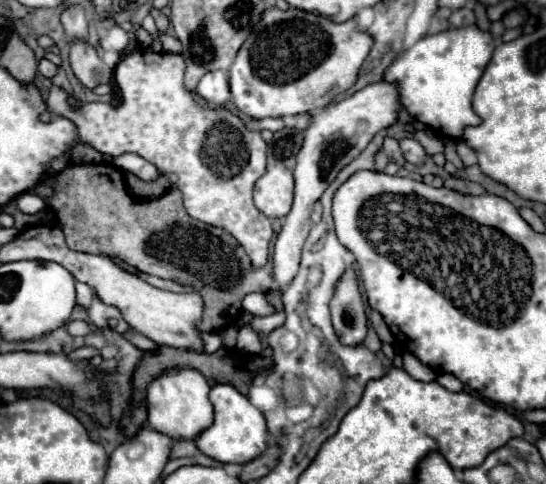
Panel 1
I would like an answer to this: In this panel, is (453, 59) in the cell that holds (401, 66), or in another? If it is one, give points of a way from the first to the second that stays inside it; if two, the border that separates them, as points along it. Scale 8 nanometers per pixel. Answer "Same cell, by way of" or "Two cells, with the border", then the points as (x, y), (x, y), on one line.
Same cell, by way of (427, 66)

